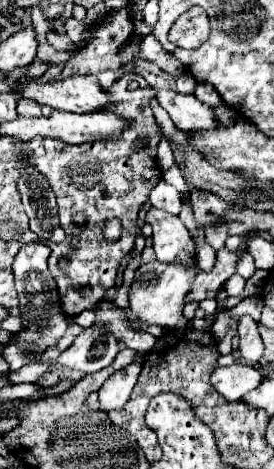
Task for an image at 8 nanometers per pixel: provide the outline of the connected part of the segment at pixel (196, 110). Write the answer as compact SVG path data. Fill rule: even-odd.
M160 90L158 104L170 114L174 126L182 132L214 130L220 126L220 122L214 116L214 110L192 94L178 94L176 90Z

